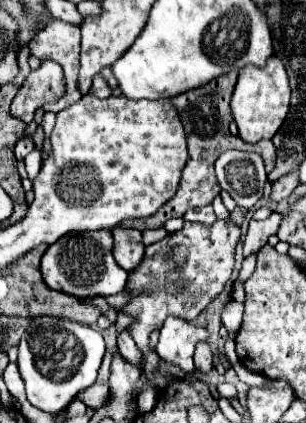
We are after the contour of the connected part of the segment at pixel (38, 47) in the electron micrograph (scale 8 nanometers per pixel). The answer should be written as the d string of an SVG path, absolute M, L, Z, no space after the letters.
M54 20L46 26L46 30L38 32L28 42L32 56L36 58L52 58L64 70L66 90L54 102L46 104L46 112L60 112L72 104L76 104L82 94L78 90L78 66L80 66L80 28L62 20Z

